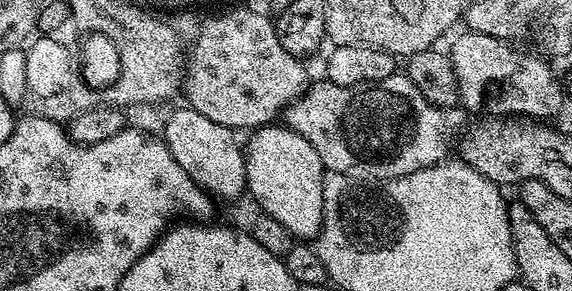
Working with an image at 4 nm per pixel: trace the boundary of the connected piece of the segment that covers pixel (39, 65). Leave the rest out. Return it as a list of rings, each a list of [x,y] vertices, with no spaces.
[[[45,37],[36,48],[28,48],[26,52],[26,94],[20,103],[24,114],[34,117],[44,117],[47,120],[68,122],[82,112],[103,103],[103,93],[91,89],[83,80],[83,75],[72,60],[71,49]]]

